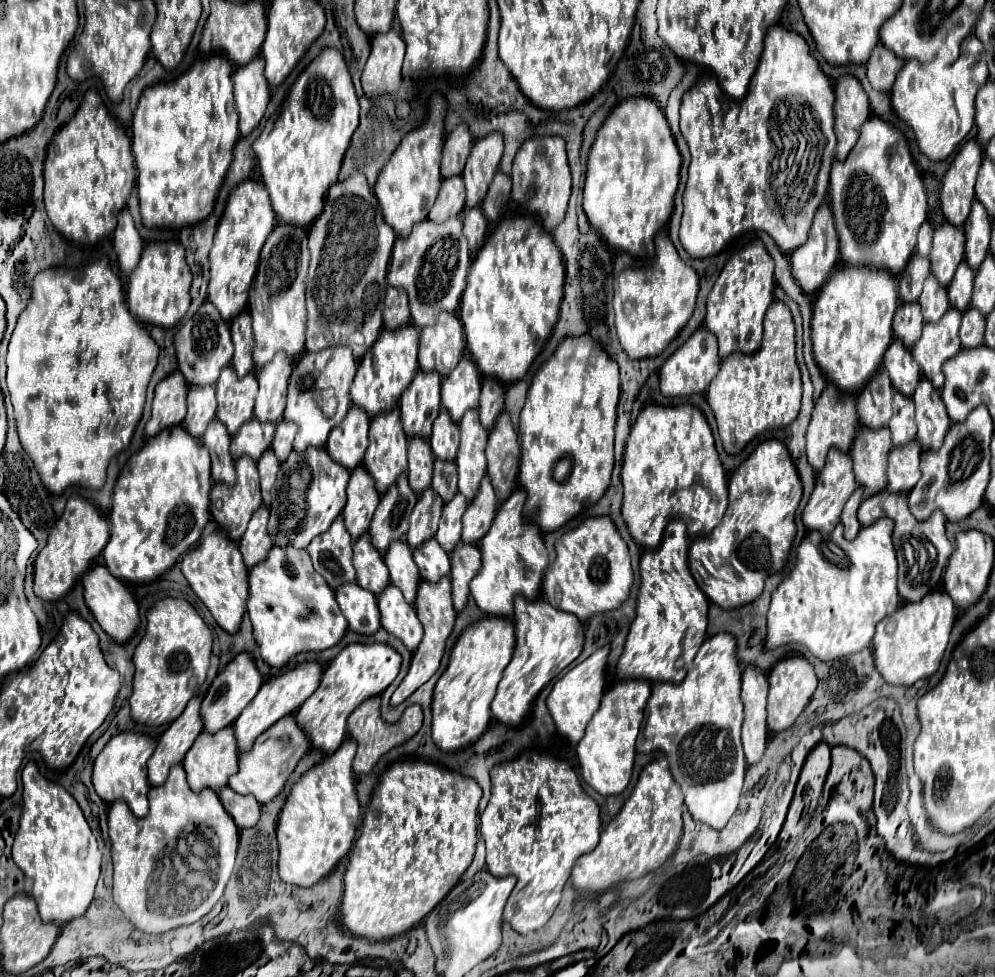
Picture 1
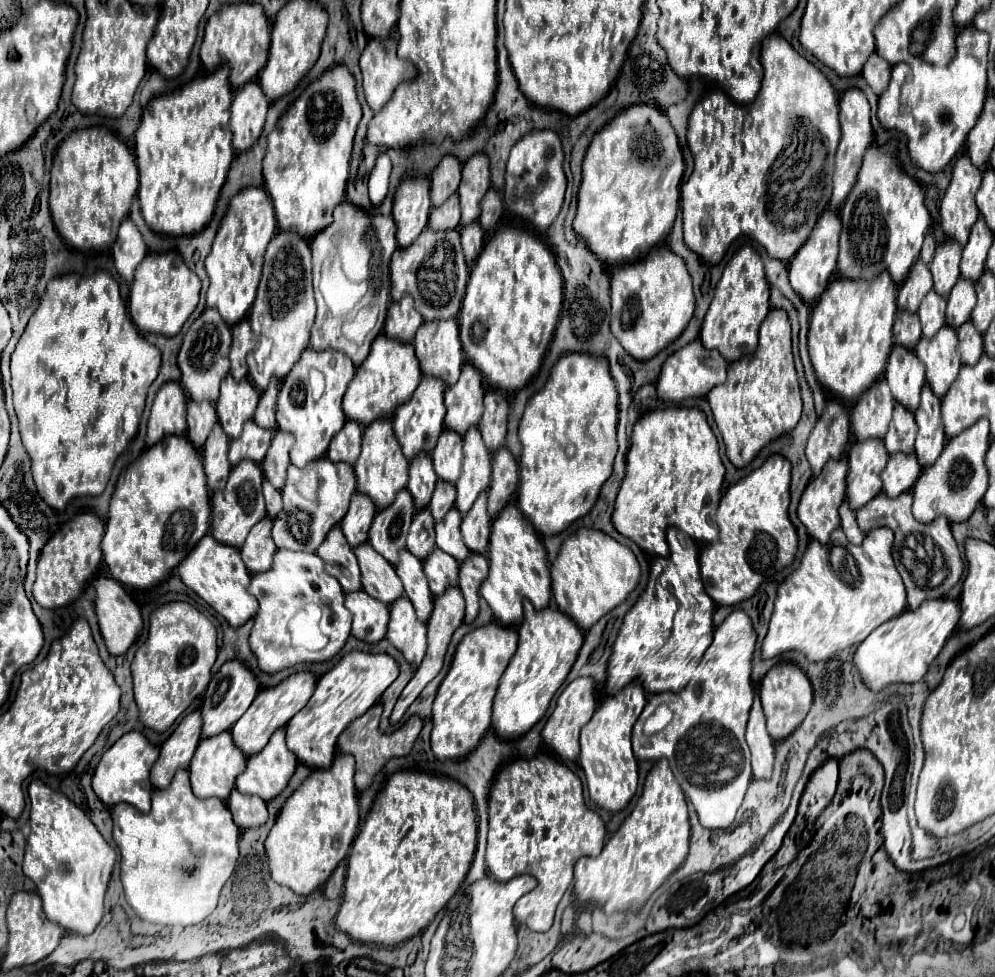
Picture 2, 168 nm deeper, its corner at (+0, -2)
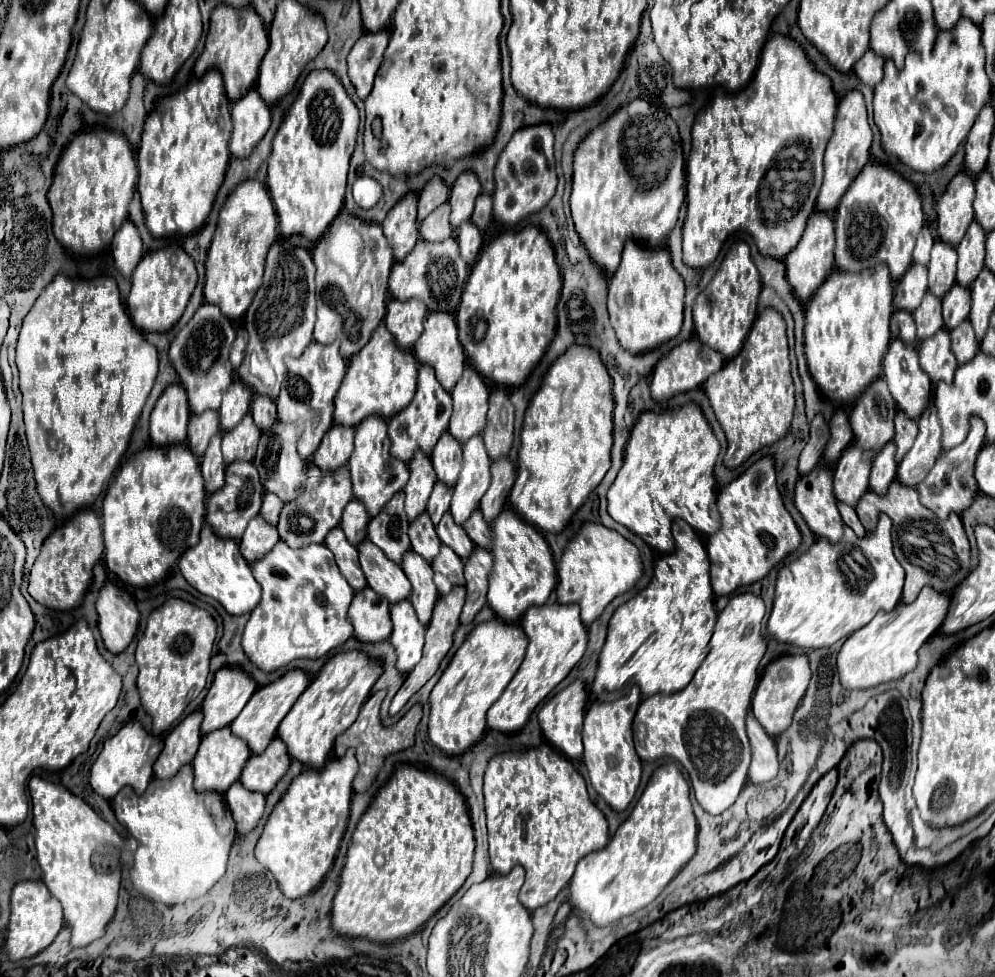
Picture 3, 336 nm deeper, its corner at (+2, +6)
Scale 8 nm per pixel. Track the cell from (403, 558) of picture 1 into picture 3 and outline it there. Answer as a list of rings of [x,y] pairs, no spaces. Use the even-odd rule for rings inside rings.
[[[410,549],[402,559],[402,571],[406,573],[406,577],[412,585],[410,601],[416,609],[418,621],[422,625],[428,625],[428,621],[432,617],[434,603],[438,601],[438,591],[436,591],[436,585],[432,581],[430,563]]]

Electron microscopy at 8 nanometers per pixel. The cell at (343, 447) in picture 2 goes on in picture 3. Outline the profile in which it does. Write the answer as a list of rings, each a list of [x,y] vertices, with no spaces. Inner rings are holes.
[[[332,425],[326,437],[322,439],[320,447],[312,455],[314,465],[318,465],[322,471],[334,471],[340,465],[346,465],[352,453],[352,443],[354,443],[354,427]]]

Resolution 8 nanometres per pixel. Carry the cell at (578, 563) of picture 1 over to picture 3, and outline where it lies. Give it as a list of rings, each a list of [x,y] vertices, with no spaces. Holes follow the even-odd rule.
[[[584,523],[578,535],[568,541],[556,571],[558,603],[578,603],[582,623],[590,625],[614,597],[628,591],[642,577],[642,561],[638,549],[620,533],[600,523]]]

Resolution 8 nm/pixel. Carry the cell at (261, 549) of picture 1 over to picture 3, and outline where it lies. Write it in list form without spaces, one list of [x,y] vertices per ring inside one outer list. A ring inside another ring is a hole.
[[[258,515],[258,517],[250,519],[250,523],[248,523],[248,529],[240,541],[240,553],[244,555],[244,559],[248,563],[254,563],[260,557],[266,557],[266,553],[270,553],[270,549],[278,541],[280,541],[280,537],[278,537],[276,527]]]

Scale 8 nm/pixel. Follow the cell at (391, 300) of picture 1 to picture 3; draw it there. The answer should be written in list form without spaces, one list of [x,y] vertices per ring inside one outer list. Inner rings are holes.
[[[392,299],[388,303],[384,323],[402,349],[412,349],[416,339],[422,335],[422,321],[426,317],[426,311],[428,309],[420,299]]]

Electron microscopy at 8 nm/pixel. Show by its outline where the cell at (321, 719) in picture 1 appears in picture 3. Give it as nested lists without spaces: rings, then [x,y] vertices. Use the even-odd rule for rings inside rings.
[[[342,651],[330,657],[278,727],[278,737],[286,743],[290,757],[304,765],[316,765],[310,769],[322,769],[332,753],[334,739],[356,721],[362,703],[370,697],[370,689],[382,673],[384,661],[364,651]]]

